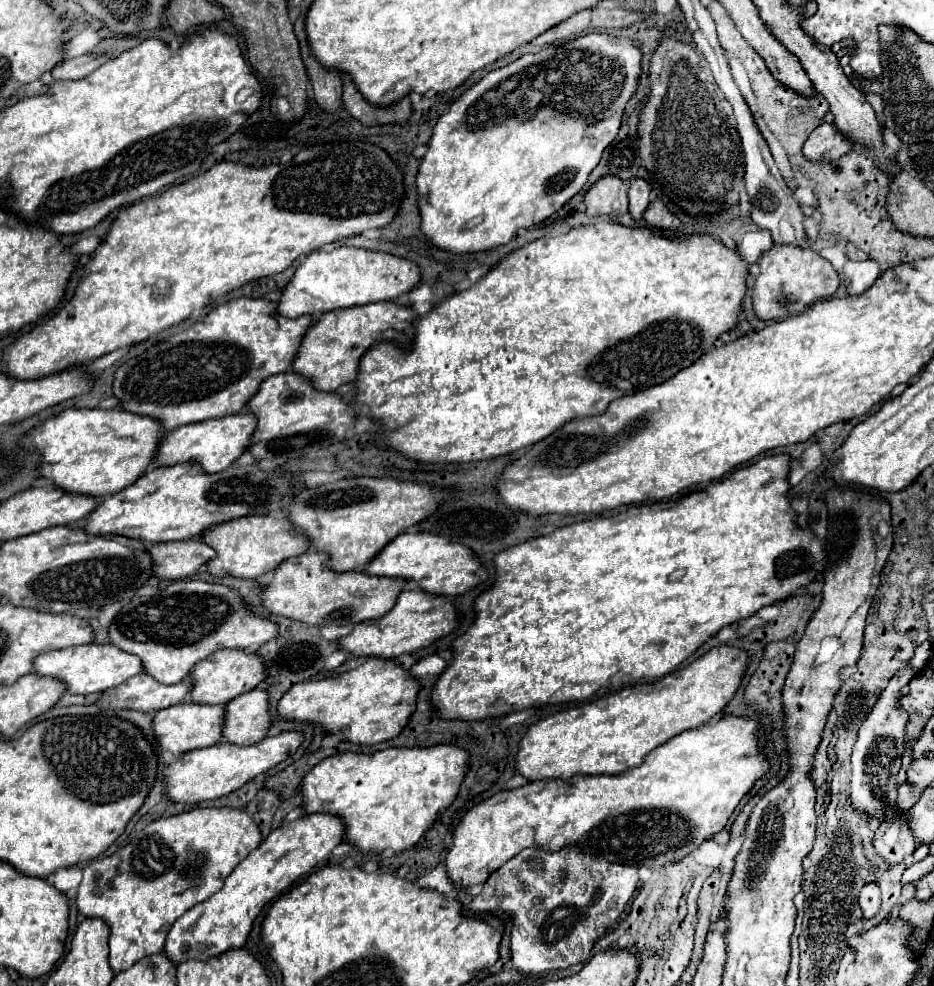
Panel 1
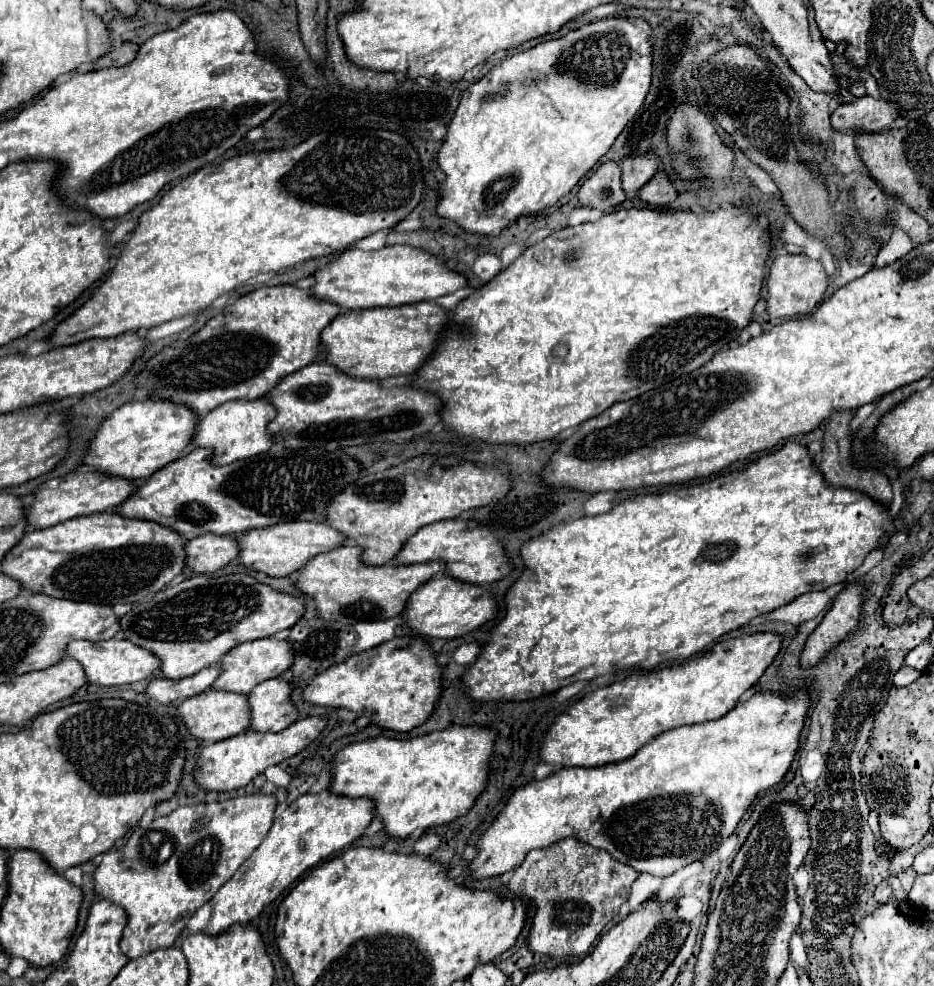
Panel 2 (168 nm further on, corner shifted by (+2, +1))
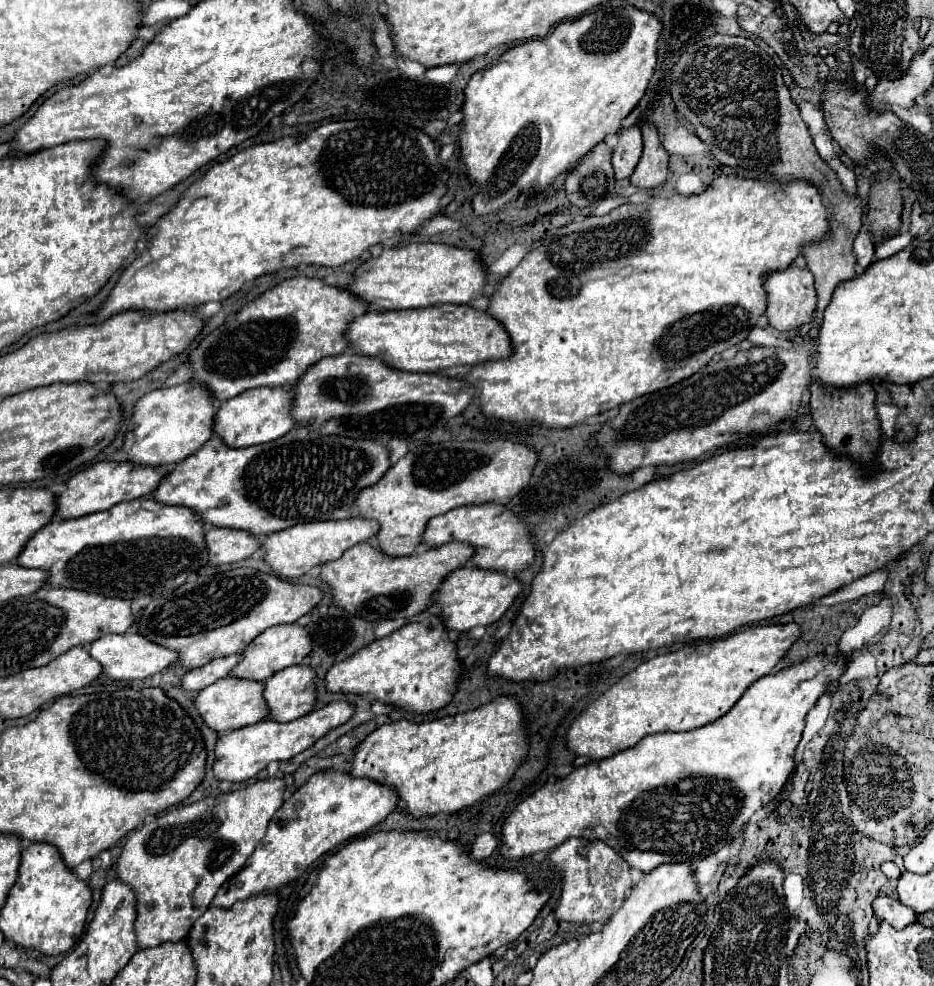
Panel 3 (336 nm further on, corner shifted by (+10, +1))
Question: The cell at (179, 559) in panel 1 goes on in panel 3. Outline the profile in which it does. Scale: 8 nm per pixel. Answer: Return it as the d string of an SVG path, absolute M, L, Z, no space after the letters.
M212 527L210 531L206 531L206 543L210 549L212 565L238 563L242 559L248 559L262 547L260 541L256 545L256 537L250 531L220 527Z

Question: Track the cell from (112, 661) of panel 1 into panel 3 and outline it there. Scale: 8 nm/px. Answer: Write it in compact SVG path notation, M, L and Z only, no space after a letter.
M124 633L124 635L106 635L94 643L90 643L90 655L104 667L104 673L112 679L144 679L160 673L164 667L178 661L178 653L162 647L154 641L148 641L140 633Z

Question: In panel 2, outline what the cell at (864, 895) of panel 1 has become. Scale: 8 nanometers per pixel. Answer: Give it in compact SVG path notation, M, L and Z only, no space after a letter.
M880 883L880 885L876 887L876 891L874 891L874 899L876 899L878 903L890 903L890 901L894 899L890 885L888 885L888 883Z

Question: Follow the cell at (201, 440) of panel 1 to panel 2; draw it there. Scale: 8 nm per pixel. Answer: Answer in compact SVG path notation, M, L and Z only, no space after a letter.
M254 399L254 401L230 401L208 415L200 417L196 423L196 431L192 435L190 445L192 447L202 447L202 449L212 449L212 465L224 467L240 459L248 459L254 455L260 455L270 449L272 439L266 429L268 421L274 419L274 407L266 399Z

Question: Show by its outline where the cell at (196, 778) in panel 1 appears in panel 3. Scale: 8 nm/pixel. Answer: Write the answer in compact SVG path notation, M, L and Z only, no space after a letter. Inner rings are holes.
M332 701L320 709L314 709L312 713L294 719L290 723L278 723L264 719L260 723L224 733L216 743L216 761L214 761L214 775L220 781L248 781L256 777L262 769L266 769L272 761L292 759L294 755L306 751L312 747L320 737L330 733L332 729L344 725L354 715L354 705L348 701ZM276 757L276 759L274 759Z

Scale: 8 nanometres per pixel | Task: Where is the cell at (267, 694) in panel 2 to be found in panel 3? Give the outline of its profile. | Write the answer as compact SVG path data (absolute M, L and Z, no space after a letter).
M294 665L266 679L264 689L270 707L268 719L278 723L308 715L316 705L316 671L308 665Z

